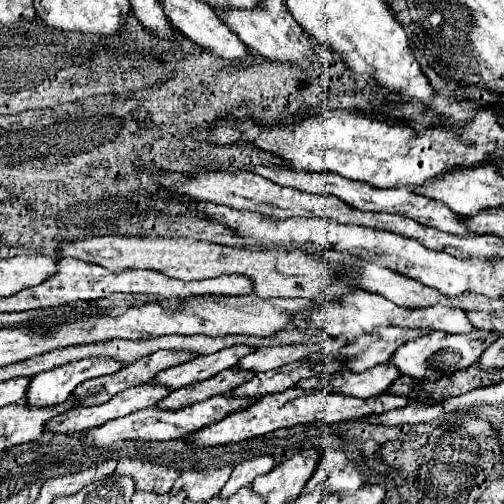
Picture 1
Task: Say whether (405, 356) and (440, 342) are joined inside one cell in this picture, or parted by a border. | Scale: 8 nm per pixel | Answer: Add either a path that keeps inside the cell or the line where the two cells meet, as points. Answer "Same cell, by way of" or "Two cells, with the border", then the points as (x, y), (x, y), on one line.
Same cell, by way of (423, 353)

